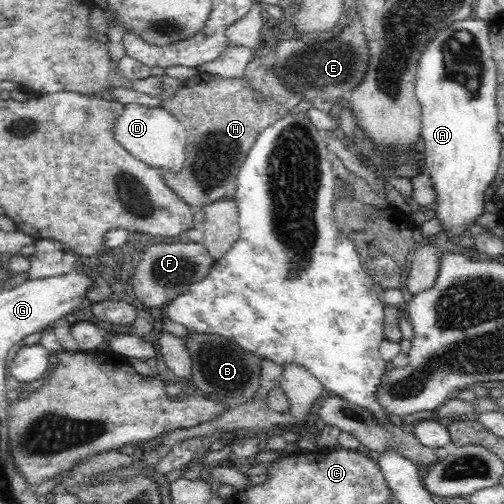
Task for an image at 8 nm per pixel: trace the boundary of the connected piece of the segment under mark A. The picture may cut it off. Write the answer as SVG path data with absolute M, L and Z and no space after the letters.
M482 20L454 22L440 30L424 53L418 58L415 95L421 108L421 143L424 150L426 173L432 178L436 190L436 216L446 232L458 236L466 226L472 226L480 216L484 188L488 188L502 156L497 107L498 66L493 59L489 24Z

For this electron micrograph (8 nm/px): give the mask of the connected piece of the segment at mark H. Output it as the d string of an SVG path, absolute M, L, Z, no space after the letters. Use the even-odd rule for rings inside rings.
M254 57L246 68L248 84L225 80L220 76L200 73L183 82L176 96L162 100L162 109L169 111L184 125L187 156L180 172L160 170L166 186L190 208L212 204L224 197L232 197L237 185L237 174L259 134L299 102L300 93L291 93L282 85L271 67ZM252 90L265 94L263 103L252 99Z

